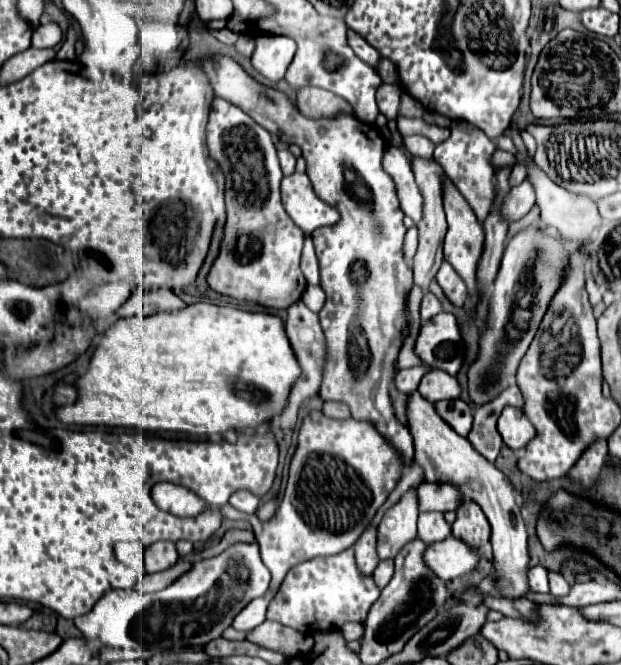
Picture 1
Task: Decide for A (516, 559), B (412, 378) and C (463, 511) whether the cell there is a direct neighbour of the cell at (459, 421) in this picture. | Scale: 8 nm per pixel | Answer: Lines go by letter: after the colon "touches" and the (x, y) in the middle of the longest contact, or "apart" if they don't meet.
A: touches (448, 423)
B: apart
C: apart

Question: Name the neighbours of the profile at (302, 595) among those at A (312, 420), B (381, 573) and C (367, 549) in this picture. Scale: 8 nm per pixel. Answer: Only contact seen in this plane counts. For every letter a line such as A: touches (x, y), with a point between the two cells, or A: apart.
A: touches (297, 565)
B: touches (376, 582)
C: touches (357, 565)

